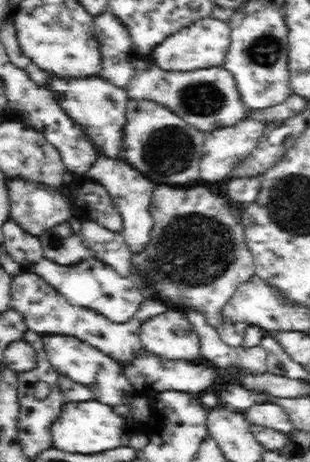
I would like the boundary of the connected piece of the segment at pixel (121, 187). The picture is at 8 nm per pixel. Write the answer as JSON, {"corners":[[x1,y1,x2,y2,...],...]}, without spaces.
{"corners":[[99,151,96,159,92,161,92,167,82,173,88,180,106,187,115,209,121,215,122,232,130,251,136,255,142,253,148,243,152,241,152,229,154,229,154,216,152,216,152,195,156,190,156,184,144,177,139,170,126,162,112,160,105,157]]}

